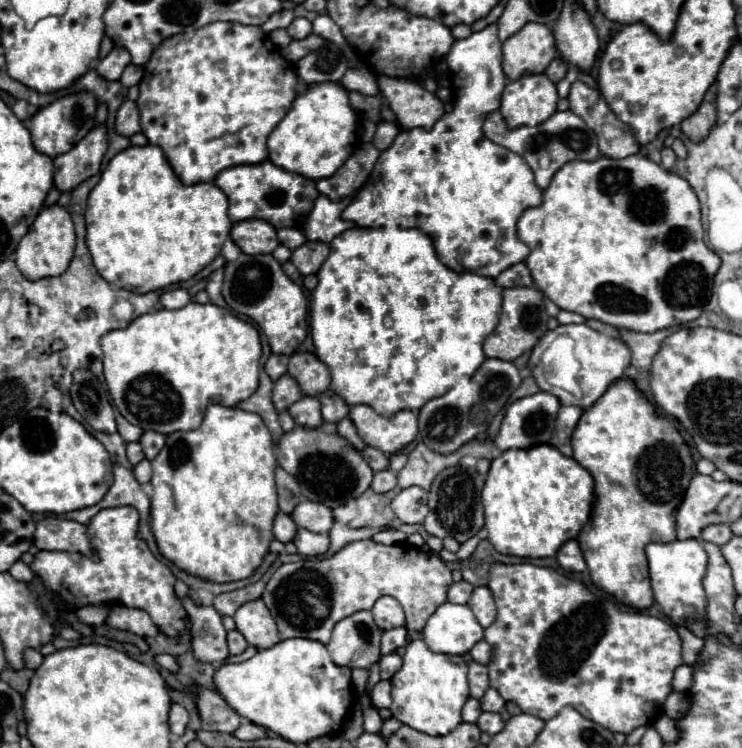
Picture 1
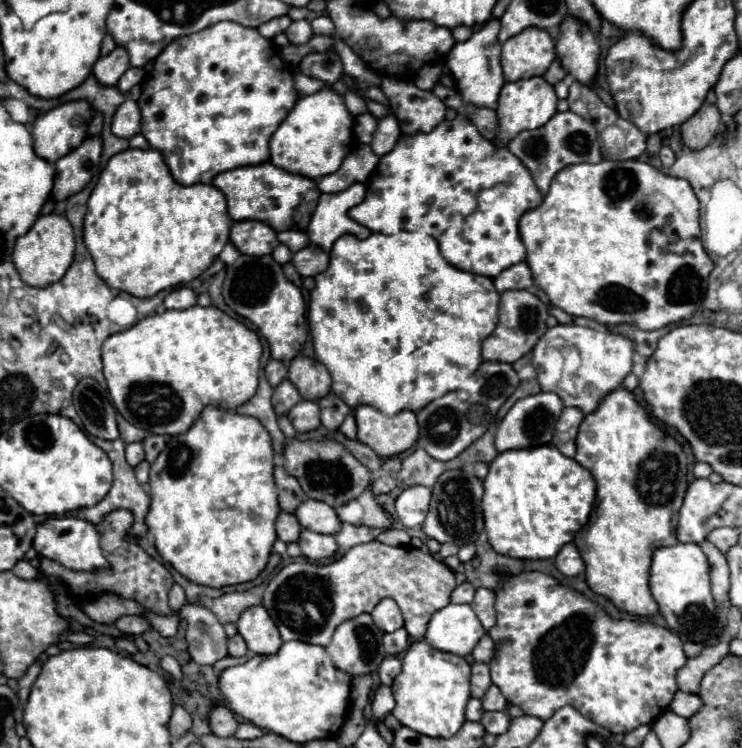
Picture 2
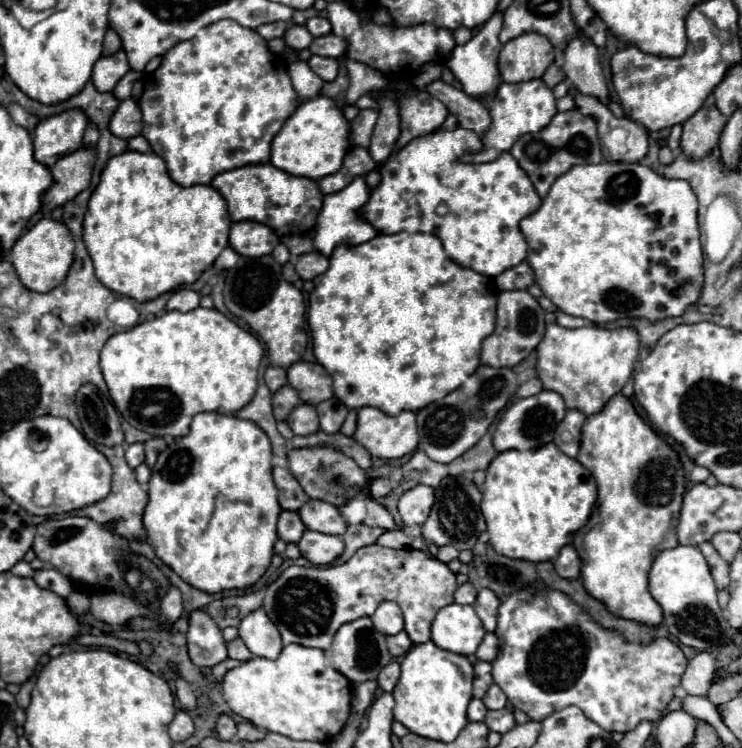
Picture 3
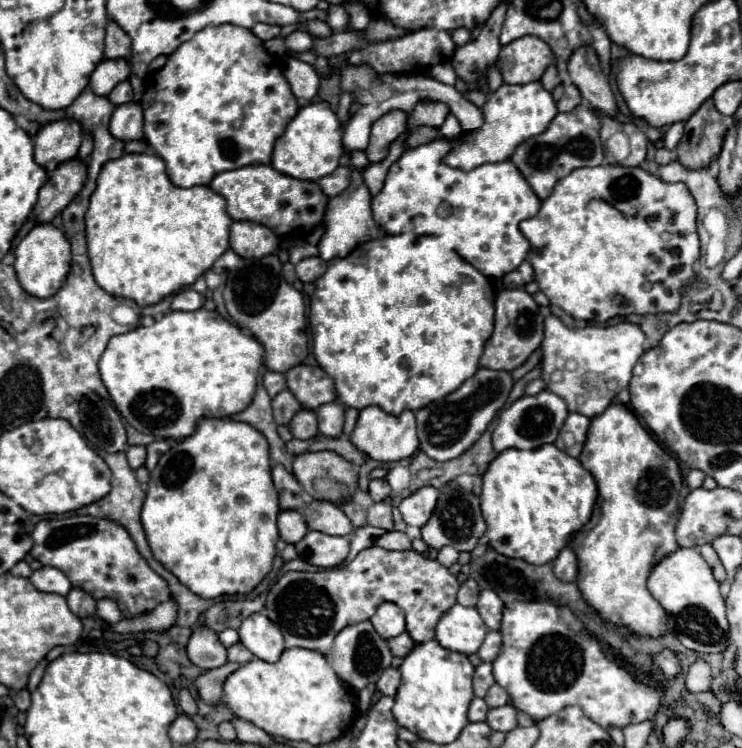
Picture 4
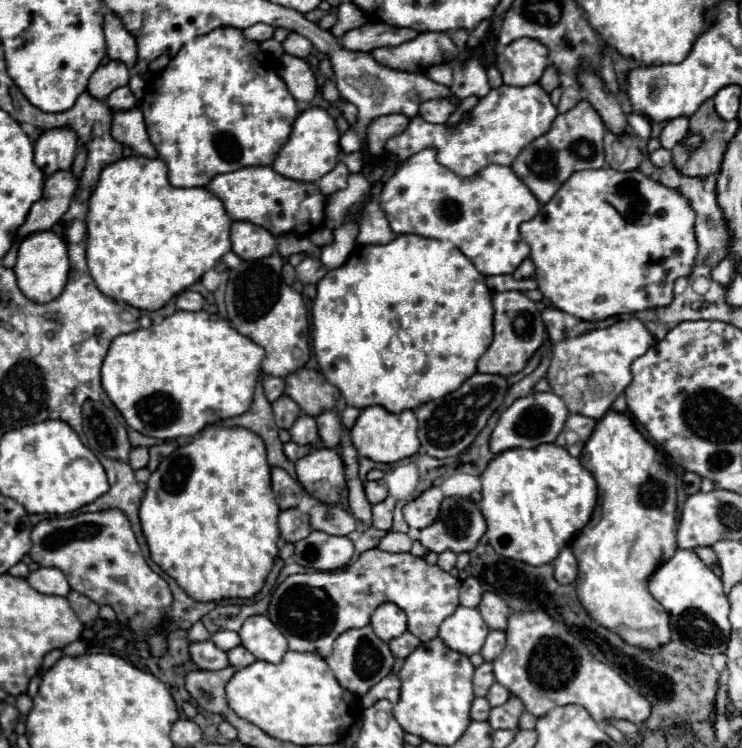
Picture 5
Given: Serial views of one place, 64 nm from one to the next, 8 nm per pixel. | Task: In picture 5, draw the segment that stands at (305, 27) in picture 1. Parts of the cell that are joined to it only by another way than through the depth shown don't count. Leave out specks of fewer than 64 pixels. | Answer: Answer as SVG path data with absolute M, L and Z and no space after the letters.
M290 32L286 36L286 40L282 42L282 48L284 48L286 54L296 56L296 58L308 58L308 54L312 52L312 44L304 36L300 36L296 32Z

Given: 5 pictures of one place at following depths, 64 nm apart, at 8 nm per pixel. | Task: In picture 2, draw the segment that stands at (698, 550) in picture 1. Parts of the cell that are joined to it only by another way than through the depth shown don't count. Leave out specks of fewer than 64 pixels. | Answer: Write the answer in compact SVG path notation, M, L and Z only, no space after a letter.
M676 544L654 550L650 568L650 592L666 618L668 628L684 642L706 644L718 640L724 632L724 622L718 618L714 596L710 590L710 566L698 544Z

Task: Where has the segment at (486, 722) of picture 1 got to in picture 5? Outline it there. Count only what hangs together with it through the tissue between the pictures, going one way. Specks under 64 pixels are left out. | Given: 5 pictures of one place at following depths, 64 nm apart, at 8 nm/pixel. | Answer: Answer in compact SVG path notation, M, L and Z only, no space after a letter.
M510 696L506 704L496 706L496 708L490 710L488 722L494 730L498 730L498 728L504 728L504 730L518 728L518 720L524 712L526 712L526 708L524 708L522 700L518 696Z

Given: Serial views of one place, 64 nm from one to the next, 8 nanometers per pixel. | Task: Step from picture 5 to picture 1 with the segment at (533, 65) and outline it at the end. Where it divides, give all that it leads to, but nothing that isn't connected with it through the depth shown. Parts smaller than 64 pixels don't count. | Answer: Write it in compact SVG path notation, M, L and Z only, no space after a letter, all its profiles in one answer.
M530 22L502 44L502 54L502 66L508 80L518 80L526 74L542 74L556 56L552 30Z

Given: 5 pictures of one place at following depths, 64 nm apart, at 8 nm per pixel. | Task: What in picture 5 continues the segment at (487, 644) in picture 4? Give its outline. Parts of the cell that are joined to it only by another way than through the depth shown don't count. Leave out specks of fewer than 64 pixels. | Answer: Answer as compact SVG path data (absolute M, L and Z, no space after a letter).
M492 630L492 632L486 636L486 642L484 642L480 654L482 654L482 658L484 658L486 662L492 662L492 660L496 660L496 658L504 652L504 646L506 646L506 632L502 632L502 630Z

